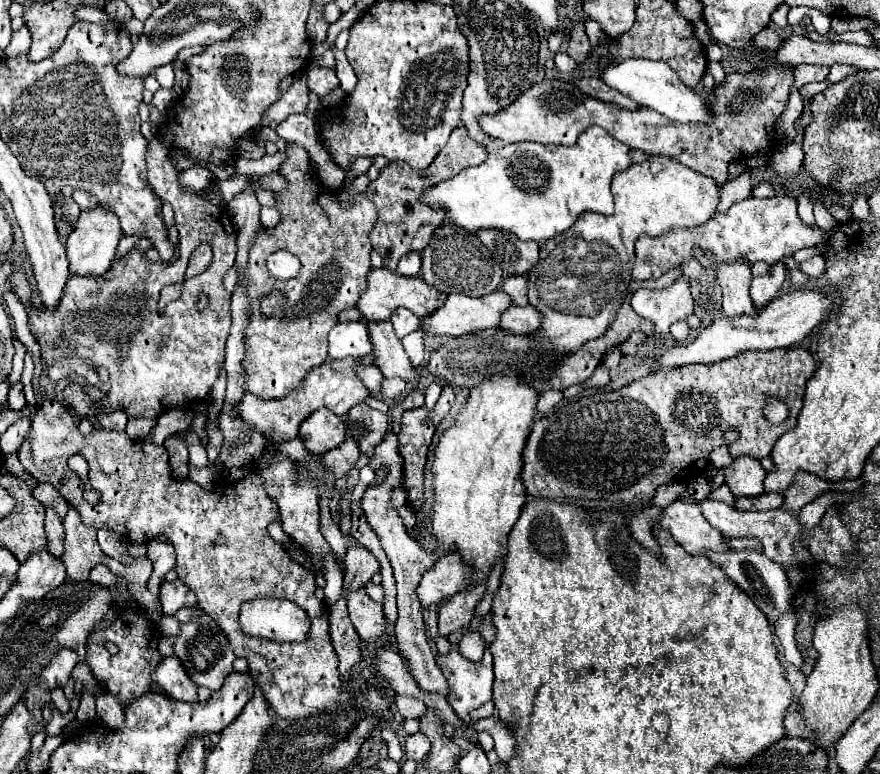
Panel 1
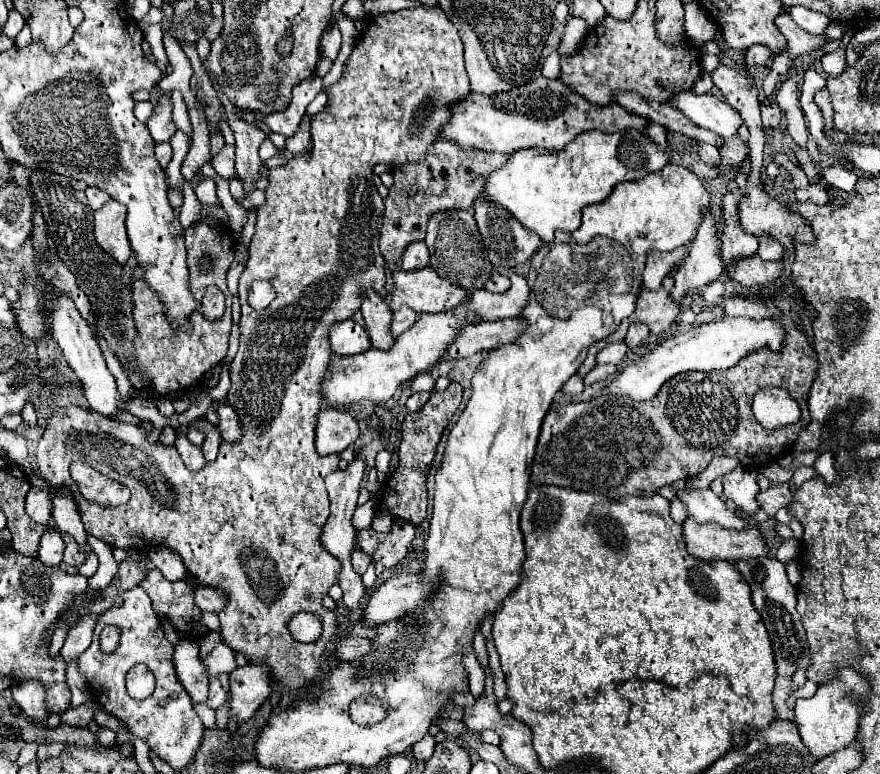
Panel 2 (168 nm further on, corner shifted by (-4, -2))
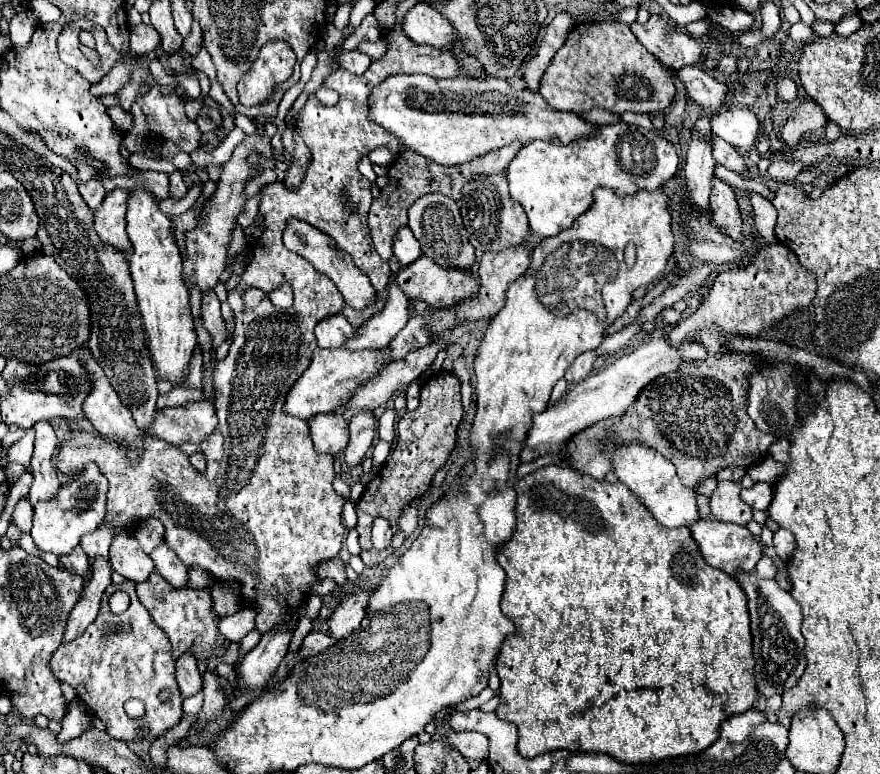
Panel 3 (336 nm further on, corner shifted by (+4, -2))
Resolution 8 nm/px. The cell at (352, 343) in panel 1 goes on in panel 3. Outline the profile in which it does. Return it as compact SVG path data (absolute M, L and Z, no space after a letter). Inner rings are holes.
M342 312L328 316L316 324L316 340L320 348L340 348L348 336L352 336L354 328L348 324L346 316Z

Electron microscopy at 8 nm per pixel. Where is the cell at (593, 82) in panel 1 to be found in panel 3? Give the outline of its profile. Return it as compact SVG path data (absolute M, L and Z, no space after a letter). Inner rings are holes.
M712 136L712 144L714 144L712 154L714 154L714 160L718 164L722 164L724 168L728 168L728 170L732 170L732 172L736 172L740 176L744 176L748 172L748 166L744 162L744 158L736 152L736 148L732 148L728 142L724 142L724 140L716 138L716 136Z

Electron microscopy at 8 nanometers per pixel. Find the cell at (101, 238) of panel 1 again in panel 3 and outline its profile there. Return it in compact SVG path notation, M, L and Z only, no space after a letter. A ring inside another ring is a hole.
M112 190L106 194L102 206L94 214L94 228L98 236L116 246L118 250L128 252L132 248L132 242L126 234L126 202L128 202L128 192L126 190Z

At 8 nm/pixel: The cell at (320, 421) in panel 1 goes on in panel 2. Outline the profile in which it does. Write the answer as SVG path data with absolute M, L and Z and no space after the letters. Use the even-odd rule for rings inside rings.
M324 408L316 422L316 452L340 454L358 438L358 422L352 414L338 408Z

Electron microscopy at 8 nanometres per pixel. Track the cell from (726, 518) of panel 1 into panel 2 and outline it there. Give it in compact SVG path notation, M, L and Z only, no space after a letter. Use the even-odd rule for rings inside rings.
M684 490L678 492L678 498L686 504L688 516L692 516L696 522L716 522L730 530L746 530L748 524L744 518L736 516L726 508L726 504L710 490Z

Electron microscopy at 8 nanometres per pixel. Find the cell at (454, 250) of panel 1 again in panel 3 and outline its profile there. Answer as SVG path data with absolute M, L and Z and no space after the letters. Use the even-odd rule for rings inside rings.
M426 194L420 196L414 206L408 210L408 226L414 232L416 240L422 246L422 254L432 258L436 264L446 266L446 268L464 268L470 270L474 264L474 248L468 242L468 232L462 226L462 216L458 210L458 204L440 194Z

